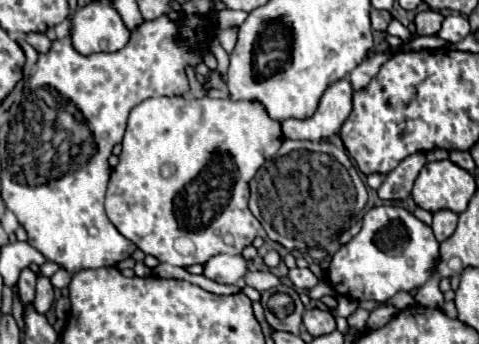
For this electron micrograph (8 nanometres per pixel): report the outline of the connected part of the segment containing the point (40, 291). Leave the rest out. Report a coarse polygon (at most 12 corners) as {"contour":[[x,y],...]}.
{"contour":[[37,274],[35,308],[45,314],[53,304],[53,284]]}

